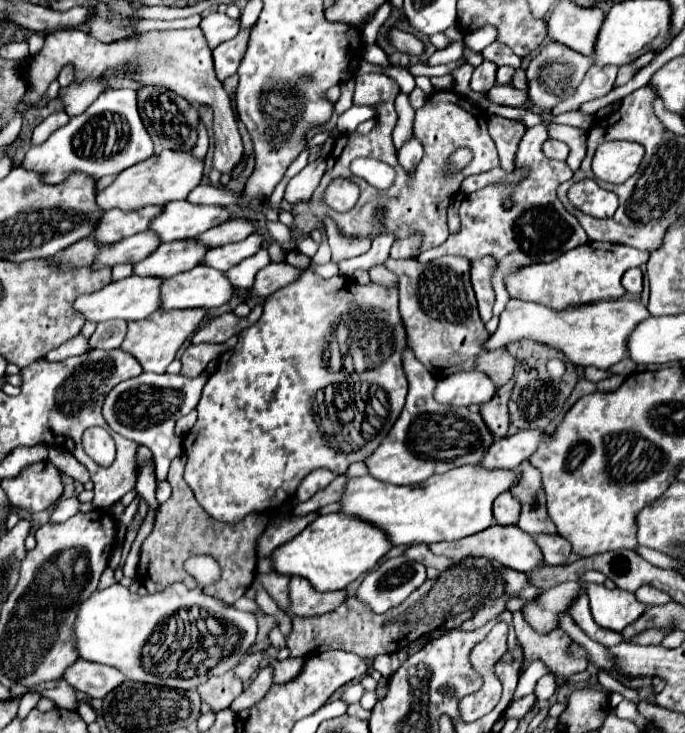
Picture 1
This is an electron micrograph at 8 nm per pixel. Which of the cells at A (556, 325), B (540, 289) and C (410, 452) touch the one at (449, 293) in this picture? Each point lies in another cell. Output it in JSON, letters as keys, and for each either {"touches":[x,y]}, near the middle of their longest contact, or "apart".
{"A":{"touches":[493,349]},"B":"apart","C":{"touches":[421,362]}}

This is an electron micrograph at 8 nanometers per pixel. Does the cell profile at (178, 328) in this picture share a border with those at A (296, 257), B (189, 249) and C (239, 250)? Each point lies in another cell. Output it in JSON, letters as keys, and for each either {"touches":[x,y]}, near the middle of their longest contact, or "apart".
{"A":"apart","B":"apart","C":"apart"}

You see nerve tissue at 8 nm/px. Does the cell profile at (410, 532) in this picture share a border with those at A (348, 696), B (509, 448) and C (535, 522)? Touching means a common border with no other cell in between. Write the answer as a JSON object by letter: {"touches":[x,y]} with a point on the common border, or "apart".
{"A":"apart","B":{"touches":[493,469]},"C":{"touches":[516,478]}}

